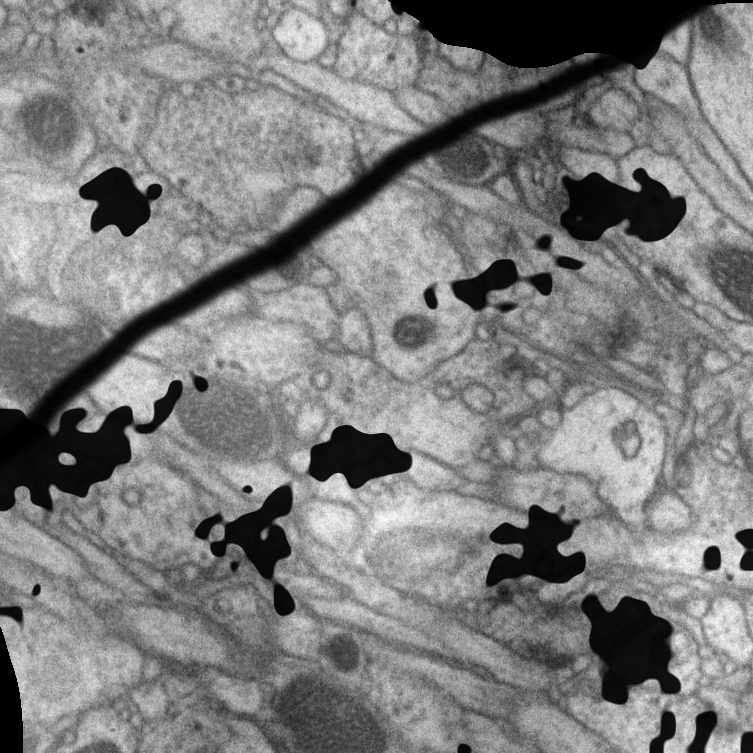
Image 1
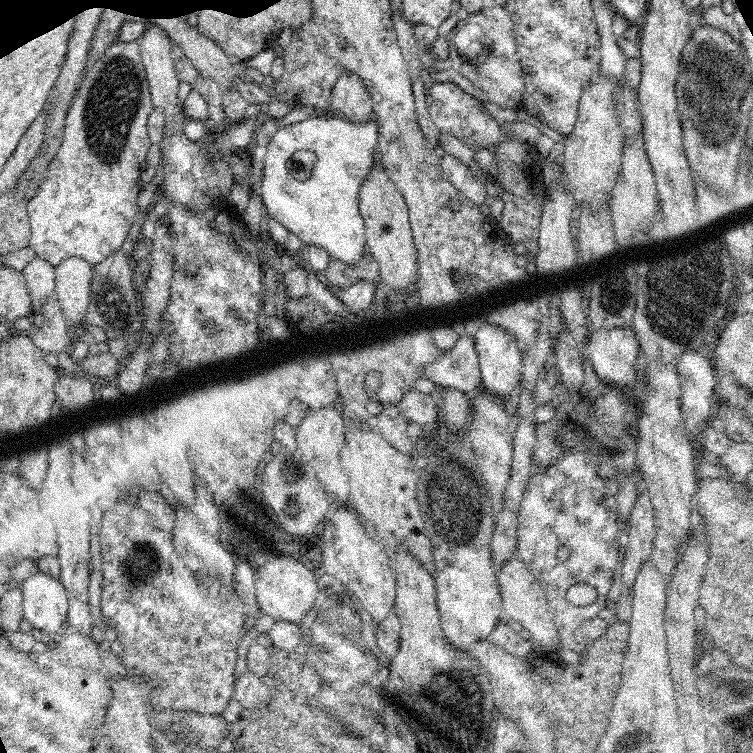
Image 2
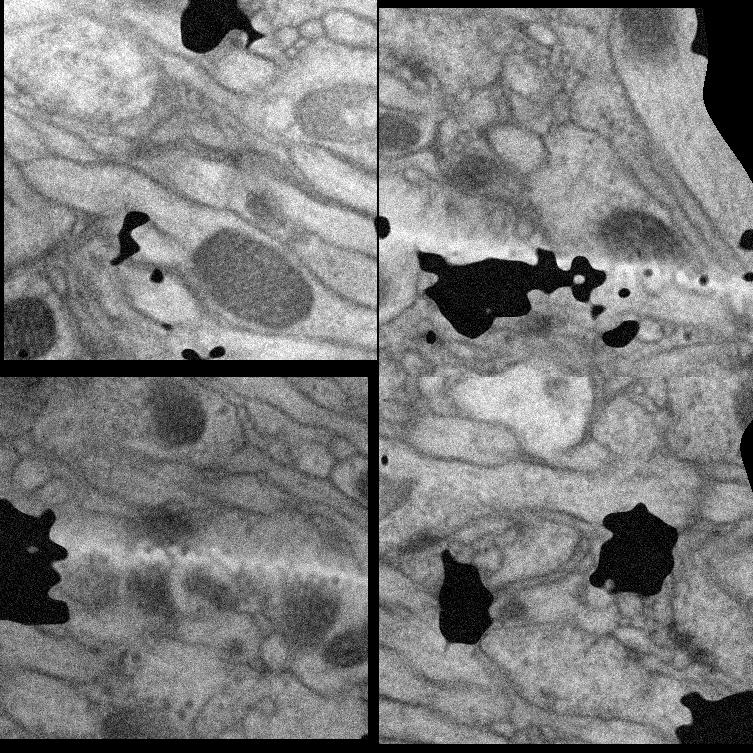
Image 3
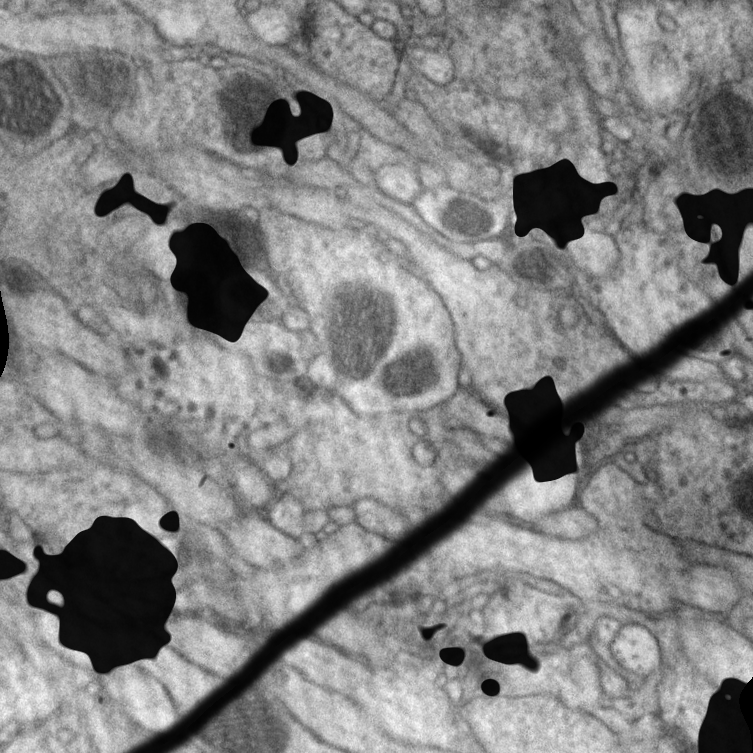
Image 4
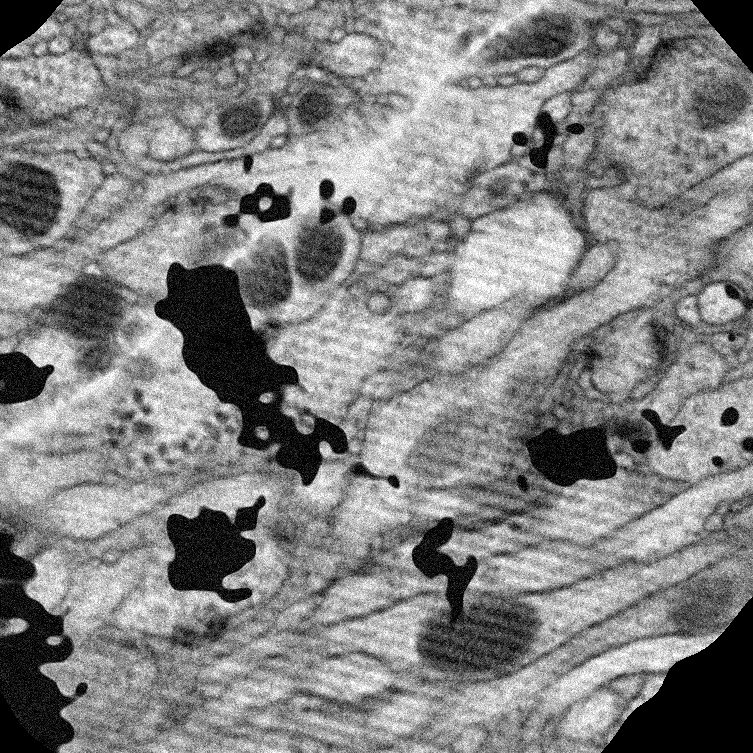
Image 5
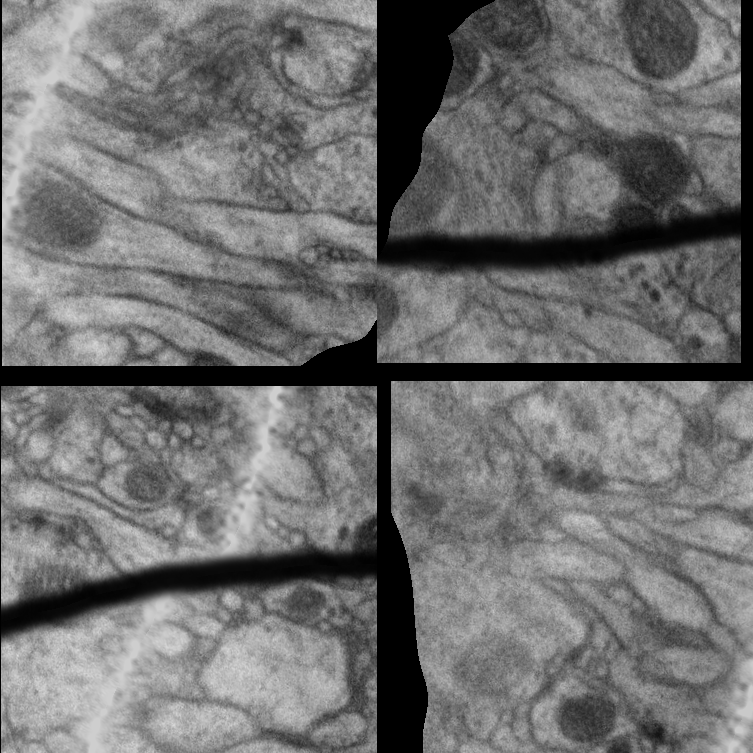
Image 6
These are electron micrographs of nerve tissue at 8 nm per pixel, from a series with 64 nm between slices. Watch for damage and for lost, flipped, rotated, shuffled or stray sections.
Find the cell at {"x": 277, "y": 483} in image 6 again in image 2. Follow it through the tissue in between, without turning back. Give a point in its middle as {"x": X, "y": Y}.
{"x": 72, "y": 286}

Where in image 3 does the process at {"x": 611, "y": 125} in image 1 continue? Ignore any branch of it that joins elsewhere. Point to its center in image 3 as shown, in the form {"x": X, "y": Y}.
{"x": 528, "y": 78}

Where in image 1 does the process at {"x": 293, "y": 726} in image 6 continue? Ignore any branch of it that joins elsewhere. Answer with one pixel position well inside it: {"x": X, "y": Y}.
{"x": 588, "y": 443}

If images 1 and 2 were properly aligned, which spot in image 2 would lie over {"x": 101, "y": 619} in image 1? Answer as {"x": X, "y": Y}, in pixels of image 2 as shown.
{"x": 683, "y": 539}

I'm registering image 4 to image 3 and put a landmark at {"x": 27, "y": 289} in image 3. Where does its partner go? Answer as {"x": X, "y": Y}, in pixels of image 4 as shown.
{"x": 38, "y": 748}

